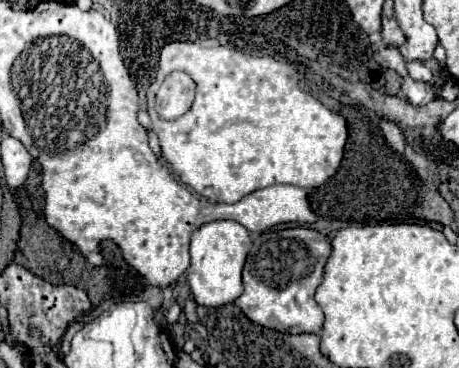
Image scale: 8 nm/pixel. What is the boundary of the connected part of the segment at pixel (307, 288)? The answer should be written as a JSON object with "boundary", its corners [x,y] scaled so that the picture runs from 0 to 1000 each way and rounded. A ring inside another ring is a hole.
{"boundary":[[[669,617],[569,633],[538,693],[529,731],[529,802],[512,818],[556,878],[612,905],[691,905],[704,889],[704,845],[682,802],[704,758],[721,660]]]}

